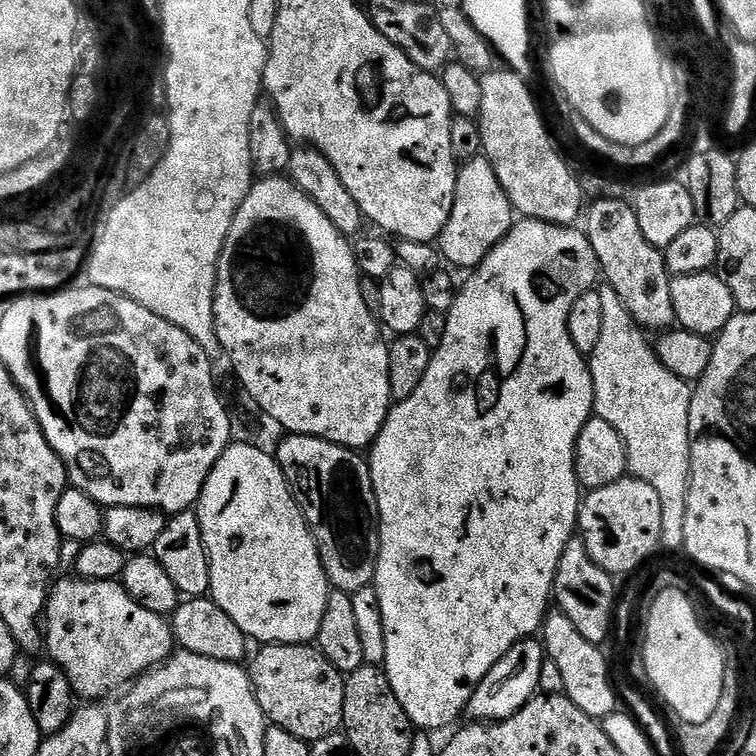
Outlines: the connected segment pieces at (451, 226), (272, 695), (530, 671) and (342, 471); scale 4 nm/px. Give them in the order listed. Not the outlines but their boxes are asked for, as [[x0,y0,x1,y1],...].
[[438,154,514,270],[248,644,345,744],[466,639,545,722],[274,434,380,594]]

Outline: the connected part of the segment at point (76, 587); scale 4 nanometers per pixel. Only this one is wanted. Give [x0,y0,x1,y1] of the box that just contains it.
[46,579,173,702]

